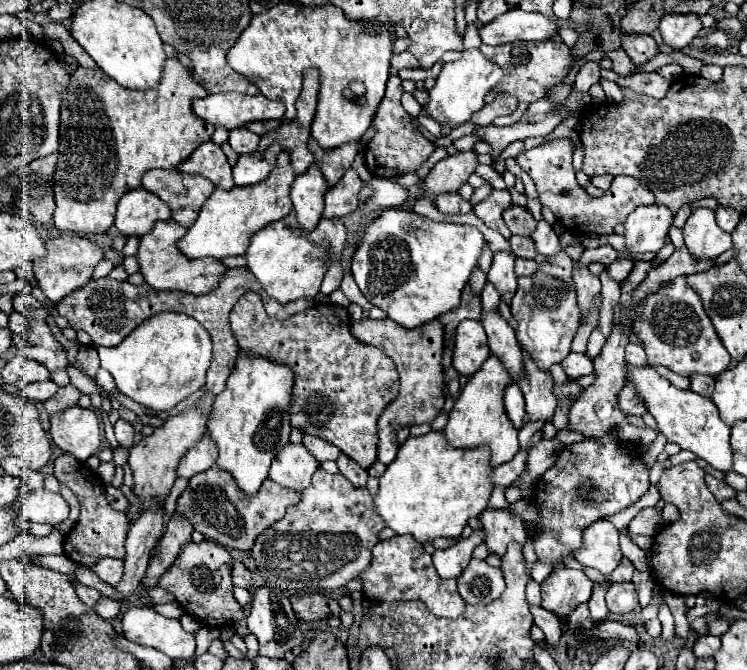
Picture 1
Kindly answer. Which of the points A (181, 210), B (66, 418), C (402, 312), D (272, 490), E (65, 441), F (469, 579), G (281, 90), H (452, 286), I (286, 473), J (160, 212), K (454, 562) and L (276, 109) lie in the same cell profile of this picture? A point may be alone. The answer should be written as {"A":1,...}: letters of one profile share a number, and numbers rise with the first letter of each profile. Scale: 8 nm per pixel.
{"A":1,"B":2,"C":3,"D":4,"E":2,"F":5,"G":6,"H":3,"I":7,"J":8,"K":9,"L":10}

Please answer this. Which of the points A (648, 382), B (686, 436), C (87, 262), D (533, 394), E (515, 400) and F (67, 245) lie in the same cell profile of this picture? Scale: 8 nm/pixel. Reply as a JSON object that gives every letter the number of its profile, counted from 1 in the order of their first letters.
{"A":1,"B":1,"C":2,"D":3,"E":4,"F":2}

